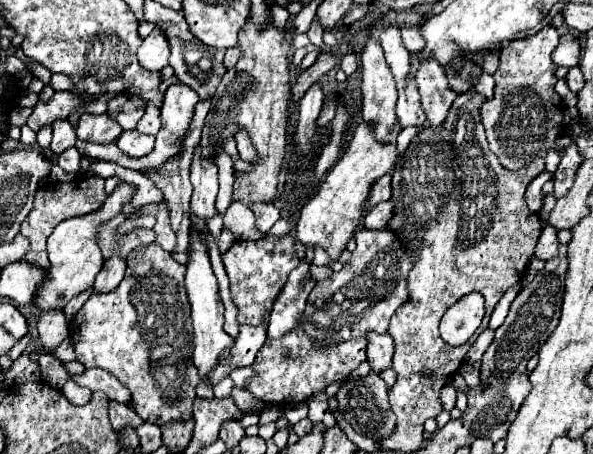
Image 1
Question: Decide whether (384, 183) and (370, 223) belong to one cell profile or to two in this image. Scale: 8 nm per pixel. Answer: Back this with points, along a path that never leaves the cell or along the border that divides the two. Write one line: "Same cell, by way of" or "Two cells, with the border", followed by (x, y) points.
Two cells, with the border (367, 210), (371, 210), (373, 207), (376, 207), (379, 203), (388, 201), (391, 198)

